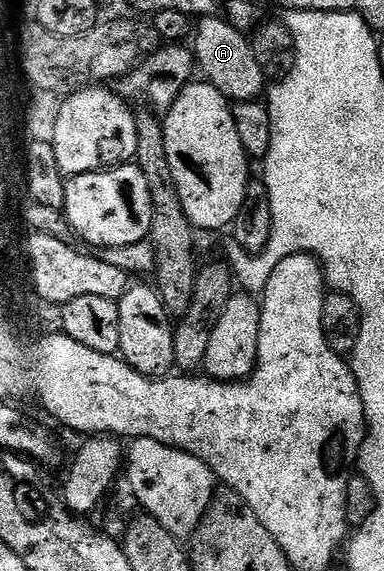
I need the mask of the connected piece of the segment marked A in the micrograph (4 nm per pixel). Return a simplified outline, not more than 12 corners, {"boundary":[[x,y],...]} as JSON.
{"boundary":[[225,17],[192,34],[197,69],[231,103],[256,102],[268,79],[251,39]]}

